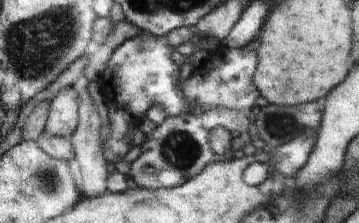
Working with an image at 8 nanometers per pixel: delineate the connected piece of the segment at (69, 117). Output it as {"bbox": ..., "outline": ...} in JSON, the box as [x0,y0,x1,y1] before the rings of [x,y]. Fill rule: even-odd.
{"bbox":[45,87,79,138],"outline":[[[74,87],[58,92],[50,101],[45,134],[52,137],[69,138],[78,123],[79,95]]]}

